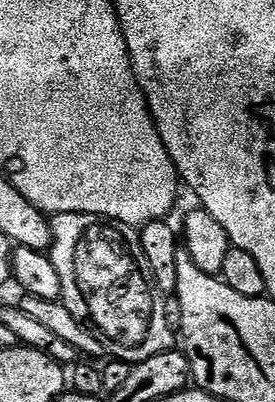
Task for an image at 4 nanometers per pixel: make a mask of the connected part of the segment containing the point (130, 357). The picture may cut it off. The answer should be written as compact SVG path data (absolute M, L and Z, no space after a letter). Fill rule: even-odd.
M92 214L51 215L49 219L54 241L50 243L48 255L52 266L56 266L56 274L60 274L60 303L76 322L87 328L100 346L104 346L106 356L133 366L161 352L171 351L176 344L176 334L168 330L164 297L154 285L152 270L148 270L148 258L144 258L138 237L139 229Z

